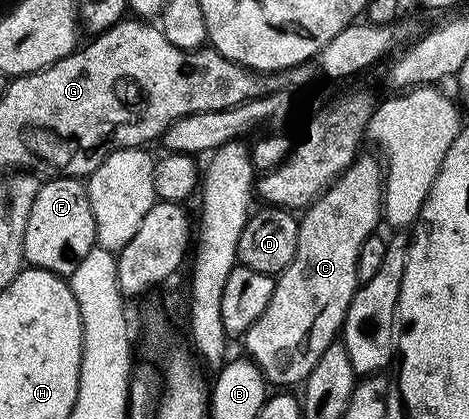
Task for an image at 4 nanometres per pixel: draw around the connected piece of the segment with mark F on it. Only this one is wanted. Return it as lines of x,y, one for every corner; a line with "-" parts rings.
53,177
42,182
27,217
27,231
23,233
24,262
67,277
75,273
79,261
95,246
95,213
91,213
88,186
77,177

